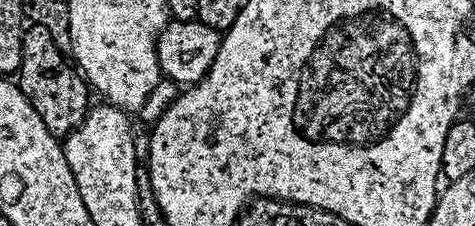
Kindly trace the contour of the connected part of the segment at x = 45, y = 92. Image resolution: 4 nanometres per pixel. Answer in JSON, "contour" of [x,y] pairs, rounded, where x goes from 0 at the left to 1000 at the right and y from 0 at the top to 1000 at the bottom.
{"contour":[[[69,106],[48,133],[38,372],[42,398],[59,425],[72,491],[80,491],[88,544],[97,544],[101,575],[122,615],[141,606],[152,575],[162,571],[189,478],[185,363],[168,332],[152,341],[154,292],[143,292],[135,252],[137,239],[114,190],[105,137]]]}

